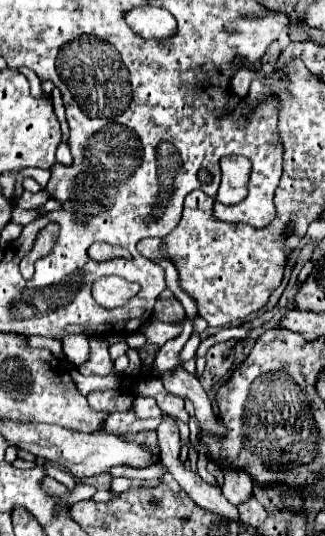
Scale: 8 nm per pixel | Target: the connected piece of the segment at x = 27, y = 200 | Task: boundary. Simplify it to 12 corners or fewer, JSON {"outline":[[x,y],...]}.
{"outline":[[23,192],[21,206],[37,208],[49,200],[47,194]]}

